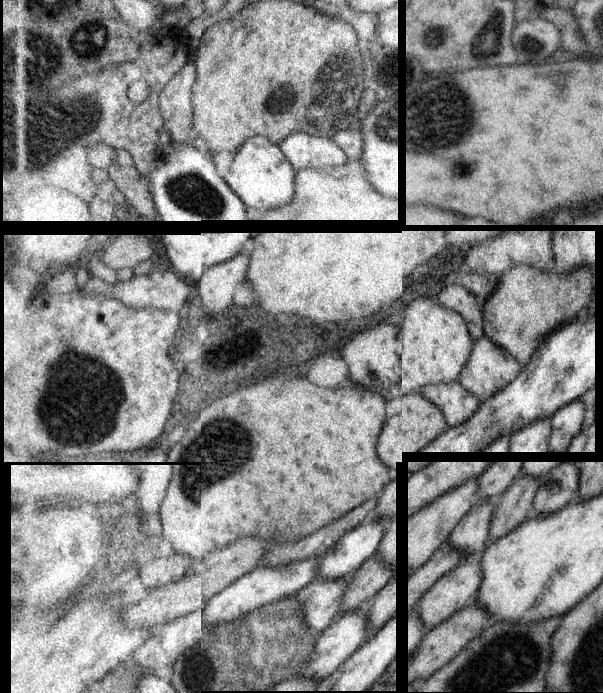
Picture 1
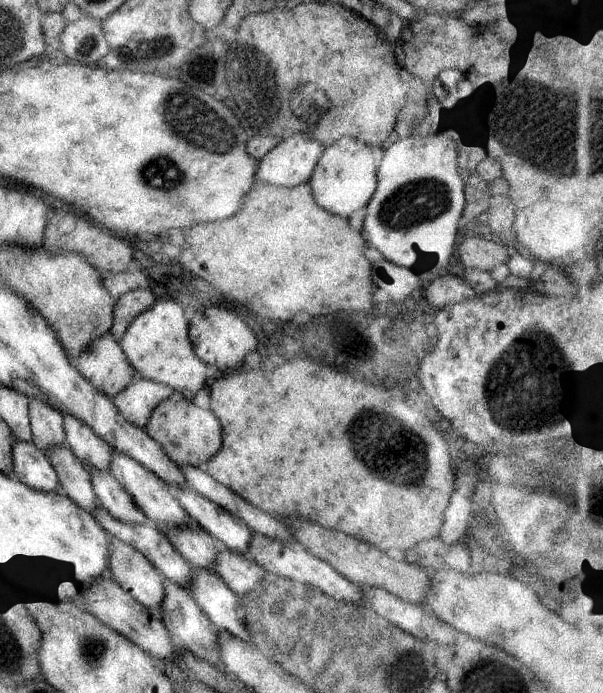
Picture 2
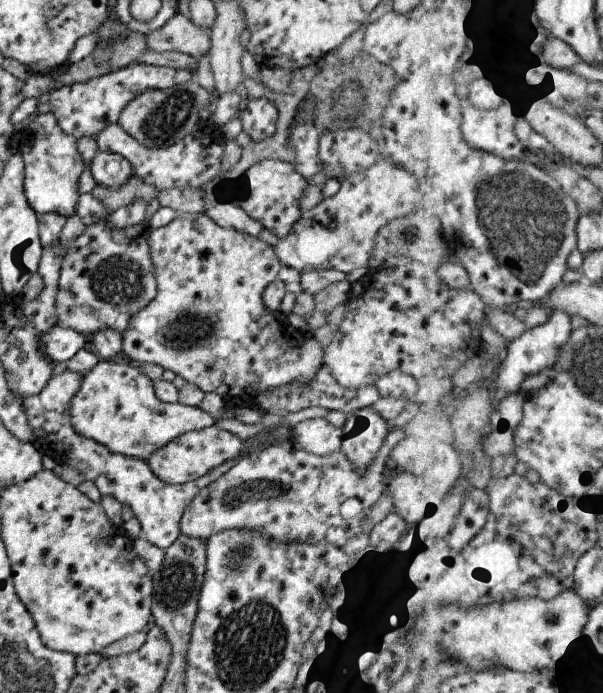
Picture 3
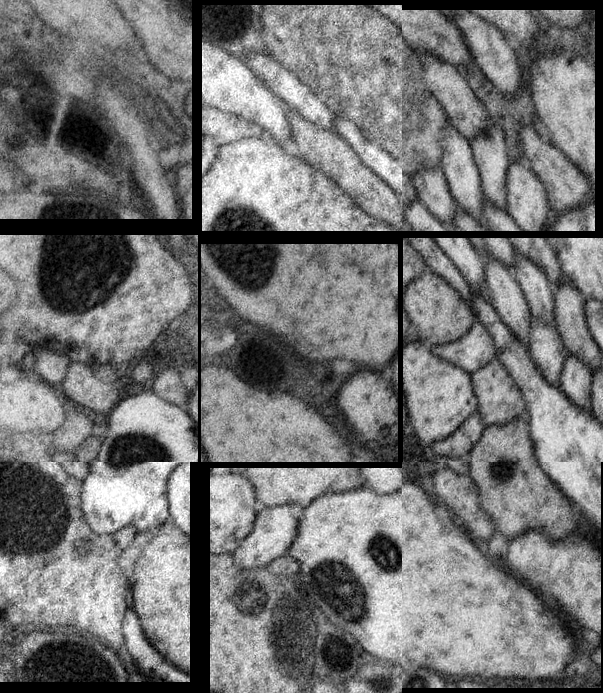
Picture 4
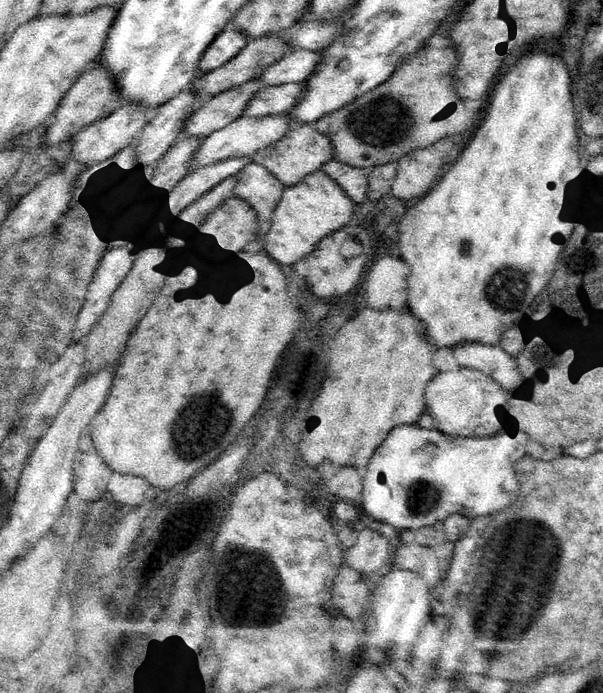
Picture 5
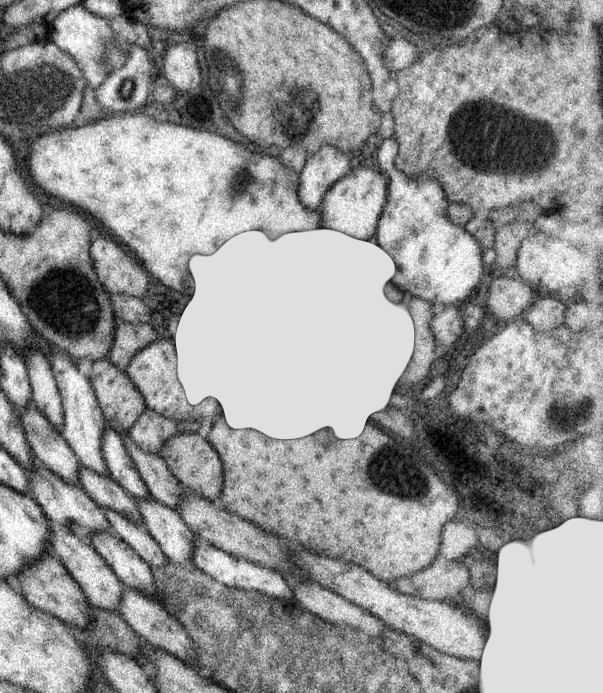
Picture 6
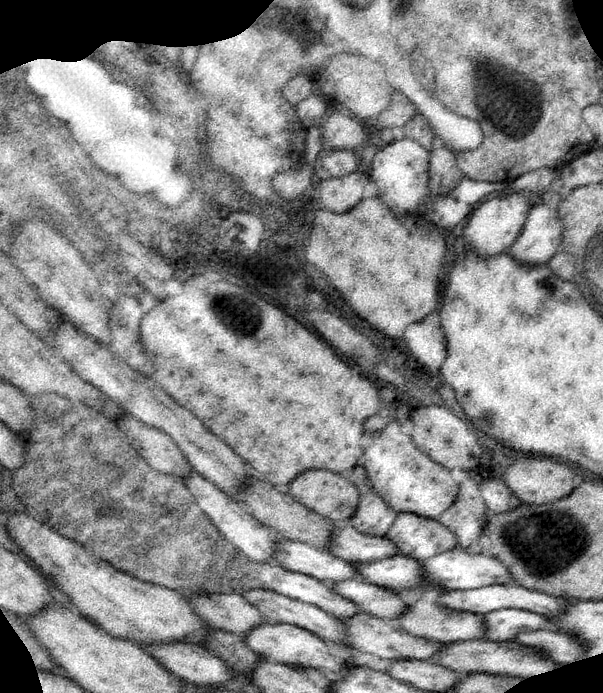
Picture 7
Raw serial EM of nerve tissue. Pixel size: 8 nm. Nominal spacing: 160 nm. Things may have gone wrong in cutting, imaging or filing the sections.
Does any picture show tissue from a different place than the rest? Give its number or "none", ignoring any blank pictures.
3

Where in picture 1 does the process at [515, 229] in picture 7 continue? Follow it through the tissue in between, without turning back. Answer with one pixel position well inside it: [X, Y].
[262, 176]

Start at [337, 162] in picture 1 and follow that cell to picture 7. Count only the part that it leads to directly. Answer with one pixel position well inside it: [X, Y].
[541, 239]

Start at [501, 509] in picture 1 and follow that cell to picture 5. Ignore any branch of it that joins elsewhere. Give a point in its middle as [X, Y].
[251, 61]

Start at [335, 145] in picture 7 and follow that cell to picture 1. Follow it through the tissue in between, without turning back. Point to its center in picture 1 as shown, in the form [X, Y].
[131, 249]

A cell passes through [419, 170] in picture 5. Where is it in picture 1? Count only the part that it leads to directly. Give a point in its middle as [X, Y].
[531, 247]

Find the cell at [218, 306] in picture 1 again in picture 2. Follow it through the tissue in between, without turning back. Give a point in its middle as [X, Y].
[399, 282]

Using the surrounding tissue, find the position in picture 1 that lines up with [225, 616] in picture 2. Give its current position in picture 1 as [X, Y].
[371, 614]

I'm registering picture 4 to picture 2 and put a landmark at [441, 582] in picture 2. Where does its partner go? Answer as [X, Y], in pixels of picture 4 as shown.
[226, 88]

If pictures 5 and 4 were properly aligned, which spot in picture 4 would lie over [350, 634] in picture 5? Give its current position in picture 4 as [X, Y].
[11, 354]

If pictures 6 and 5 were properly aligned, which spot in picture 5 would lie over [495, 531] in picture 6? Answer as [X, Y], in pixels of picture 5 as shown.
[138, 521]

